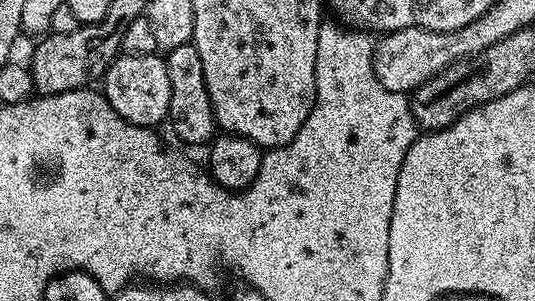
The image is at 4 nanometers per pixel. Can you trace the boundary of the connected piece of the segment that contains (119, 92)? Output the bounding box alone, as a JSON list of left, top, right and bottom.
[104,52,170,127]

